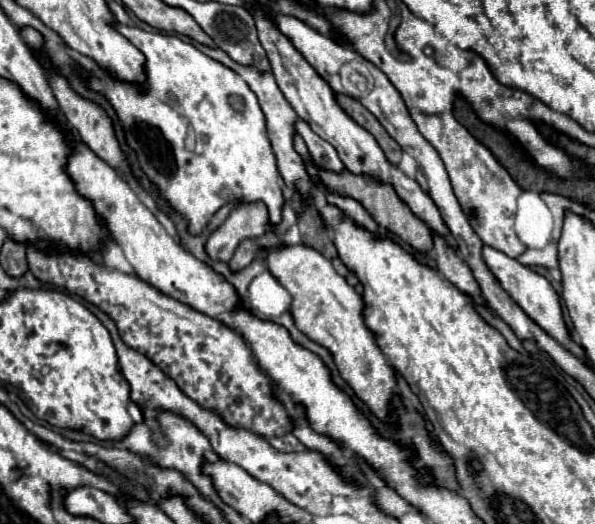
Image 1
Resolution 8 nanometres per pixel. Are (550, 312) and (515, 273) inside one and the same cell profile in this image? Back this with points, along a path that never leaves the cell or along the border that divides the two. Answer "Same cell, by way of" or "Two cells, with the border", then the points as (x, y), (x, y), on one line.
Same cell, by way of (538, 289)

